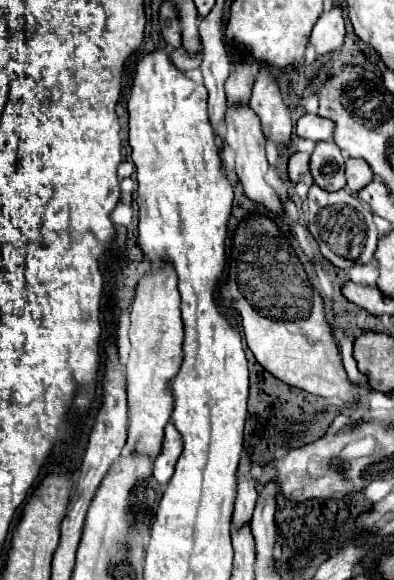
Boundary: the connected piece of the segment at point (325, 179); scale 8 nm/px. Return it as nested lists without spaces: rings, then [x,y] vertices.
[[[333,141],[317,143],[311,155],[311,175],[323,189],[337,191],[345,187],[345,157]]]

